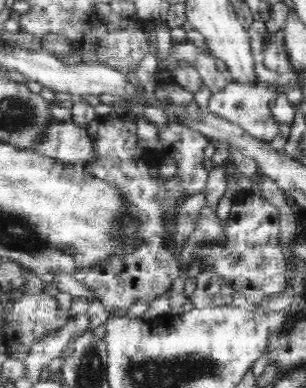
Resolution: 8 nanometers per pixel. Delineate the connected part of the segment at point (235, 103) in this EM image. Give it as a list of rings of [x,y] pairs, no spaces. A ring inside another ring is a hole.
[[[230,81],[223,92],[212,95],[208,102],[208,111],[237,124],[259,141],[271,142],[279,135],[279,123],[273,118],[269,103],[277,100],[278,93],[278,89],[268,87],[265,83],[245,85]]]

